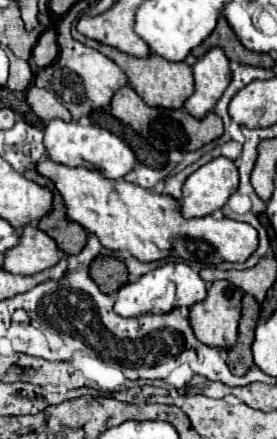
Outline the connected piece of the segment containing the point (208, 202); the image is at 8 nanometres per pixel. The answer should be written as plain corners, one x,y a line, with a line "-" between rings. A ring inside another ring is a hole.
219,156
197,172
193,172
183,184
181,212
185,218
203,218
221,210
231,194
239,186
239,170
233,160

